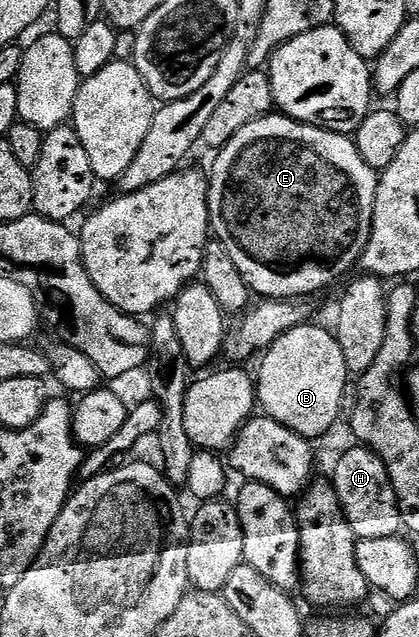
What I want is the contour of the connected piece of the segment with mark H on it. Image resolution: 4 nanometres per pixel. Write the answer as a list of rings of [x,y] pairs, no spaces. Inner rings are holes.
[[[355,447],[341,454],[340,461],[336,464],[336,473],[331,473],[330,476],[346,514],[346,522],[350,522],[350,530],[354,530],[357,541],[395,537],[402,525],[400,507],[396,501],[394,486],[390,482],[390,474],[382,458],[378,458],[366,447]]]

